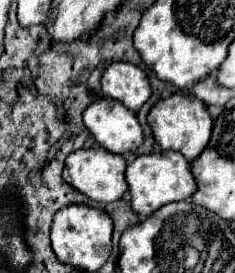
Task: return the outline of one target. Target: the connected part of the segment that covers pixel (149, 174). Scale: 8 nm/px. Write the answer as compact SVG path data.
M158 150L158 152L152 152L152 154L138 156L134 162L128 164L126 180L128 180L128 186L130 186L132 210L140 218L148 218L162 204L170 204L170 202L176 202L176 200L188 200L198 188L196 178L190 172L190 162L178 152L160 152Z

